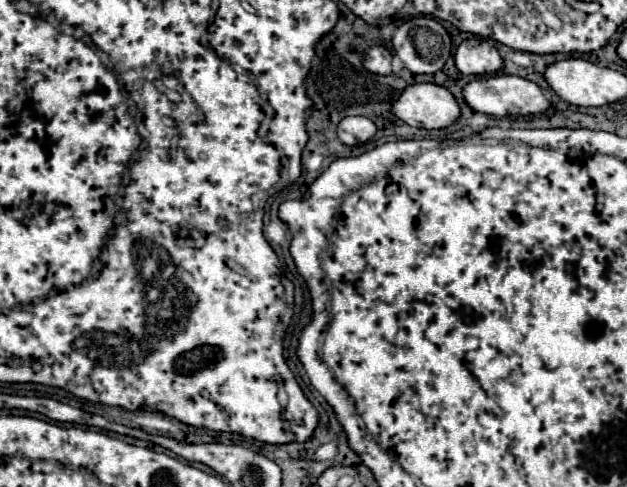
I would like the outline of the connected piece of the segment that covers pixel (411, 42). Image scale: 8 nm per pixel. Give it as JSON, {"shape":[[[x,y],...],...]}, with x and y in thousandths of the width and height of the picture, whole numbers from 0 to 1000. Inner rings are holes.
{"shape":[[[660,33],[651,37],[632,66],[628,82],[625,82],[628,107],[632,115],[644,127],[644,136],[657,148],[657,152],[692,152],[699,144],[708,140],[711,123],[721,111],[721,82],[718,70],[711,66],[711,57],[686,37],[686,33]]]}

